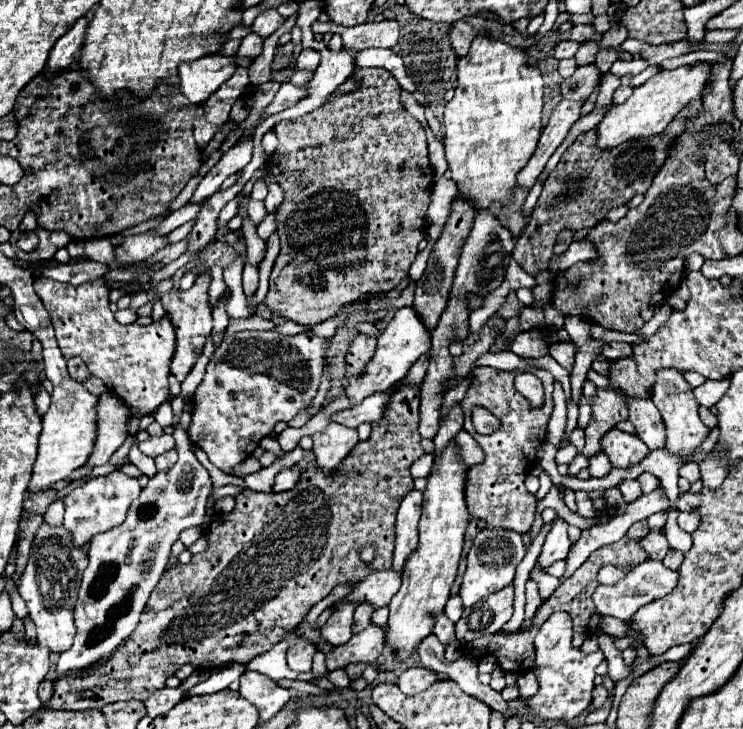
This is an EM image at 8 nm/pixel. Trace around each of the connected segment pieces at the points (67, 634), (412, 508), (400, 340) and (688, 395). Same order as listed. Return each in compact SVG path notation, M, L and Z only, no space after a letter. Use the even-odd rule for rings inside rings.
M46 521L36 531L30 549L32 549L30 561L18 581L18 591L28 605L32 621L36 623L38 643L54 653L62 653L70 649L76 633L72 611L78 599L80 575L88 565L88 555L82 547L76 547L72 543L72 535L68 535L66 527L50 525Z
M414 489L402 499L396 517L396 549L392 565L396 571L402 571L406 557L416 549L420 509L422 509L422 493Z
M414 307L398 309L394 319L388 323L388 327L378 337L376 355L364 367L364 373L360 377L352 377L350 379L346 397L350 399L352 405L358 405L358 403L362 403L362 399L366 395L392 387L398 379L402 379L408 373L408 367L412 367L412 363L422 353L426 353L428 349L430 349L430 331L428 331L428 327L424 327L424 321L420 319L420 315L416 315L416 309Z
M660 369L656 373L656 383L654 383L654 389L652 389L652 401L658 407L658 411L664 419L664 425L666 425L666 445L664 445L664 449L670 451L672 455L684 459L684 465L692 463L694 453L702 447L704 439L710 433L710 429L698 417L698 403L692 395L692 387L684 381L680 371Z

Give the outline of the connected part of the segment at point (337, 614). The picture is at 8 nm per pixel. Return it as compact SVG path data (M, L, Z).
M336 603L336 605L332 605L332 615L326 621L326 625L320 629L320 633L334 647L344 645L352 637L354 609L356 609L356 603Z

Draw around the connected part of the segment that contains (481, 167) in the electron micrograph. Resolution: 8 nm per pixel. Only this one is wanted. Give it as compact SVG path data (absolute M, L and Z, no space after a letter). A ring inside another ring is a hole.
M480 31L466 57L460 57L458 67L458 87L452 101L446 103L444 109L444 127L446 127L446 159L452 171L452 179L456 181L460 195L470 199L476 209L486 209L492 201L504 203L504 209L498 213L498 219L512 231L514 237L522 233L526 227L526 219L522 217L520 209L526 199L526 193L516 189L516 173L528 163L532 157L540 129L542 129L542 95L544 95L544 79L536 65L528 65L528 51L520 47L512 47L500 39L490 37L488 33ZM512 189L516 191L514 201L510 201Z

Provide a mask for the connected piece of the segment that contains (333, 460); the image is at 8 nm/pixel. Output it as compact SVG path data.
M330 423L322 433L314 435L316 465L328 471L334 471L350 455L350 451L356 447L358 441L360 439L356 429Z

